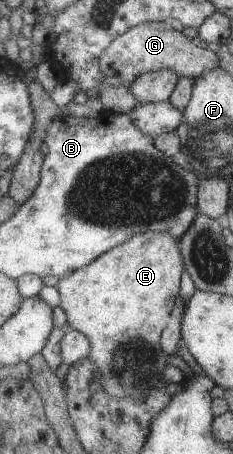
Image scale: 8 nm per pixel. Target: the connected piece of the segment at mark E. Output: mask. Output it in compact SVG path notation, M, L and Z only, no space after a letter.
M144 232L104 252L83 268L60 278L55 285L60 296L59 306L66 314L66 324L88 341L87 359L96 366L98 386L112 400L140 398L150 390L164 389L162 370L166 368L166 354L160 349L160 334L164 330L174 299L178 295L180 275L184 270L179 242L164 232Z

